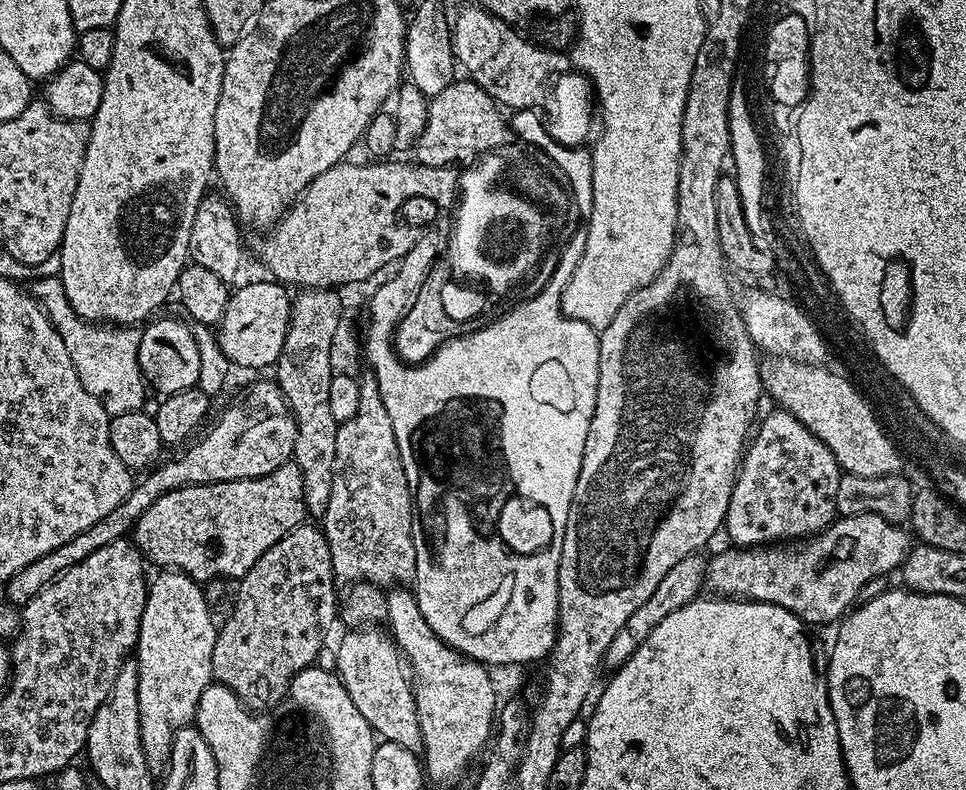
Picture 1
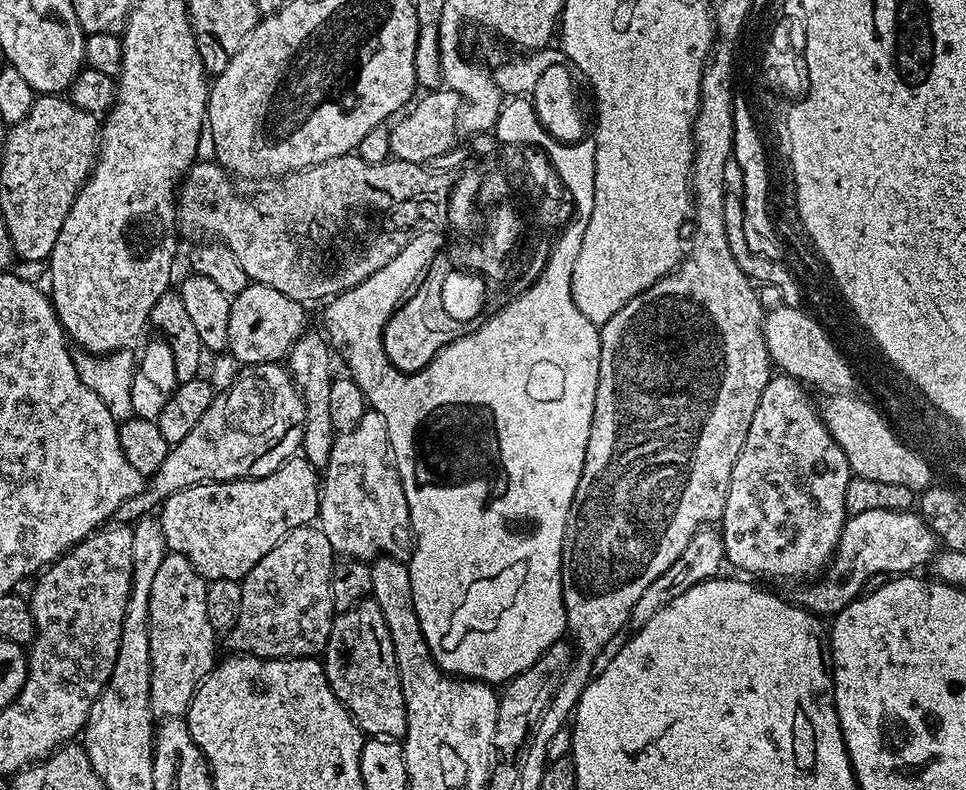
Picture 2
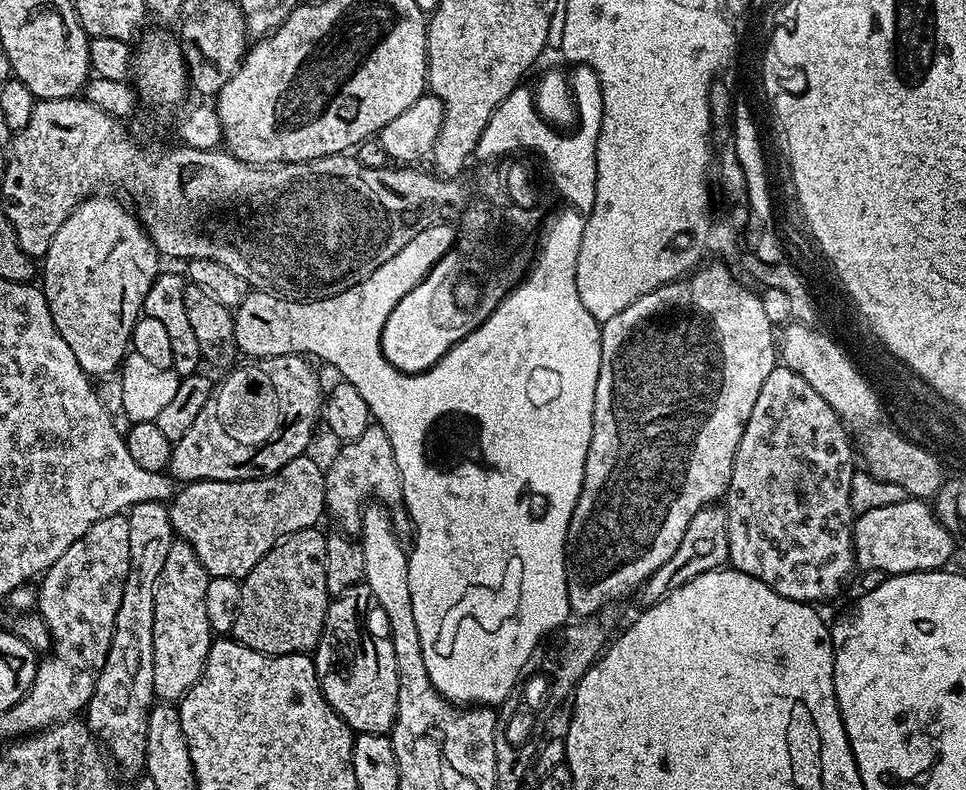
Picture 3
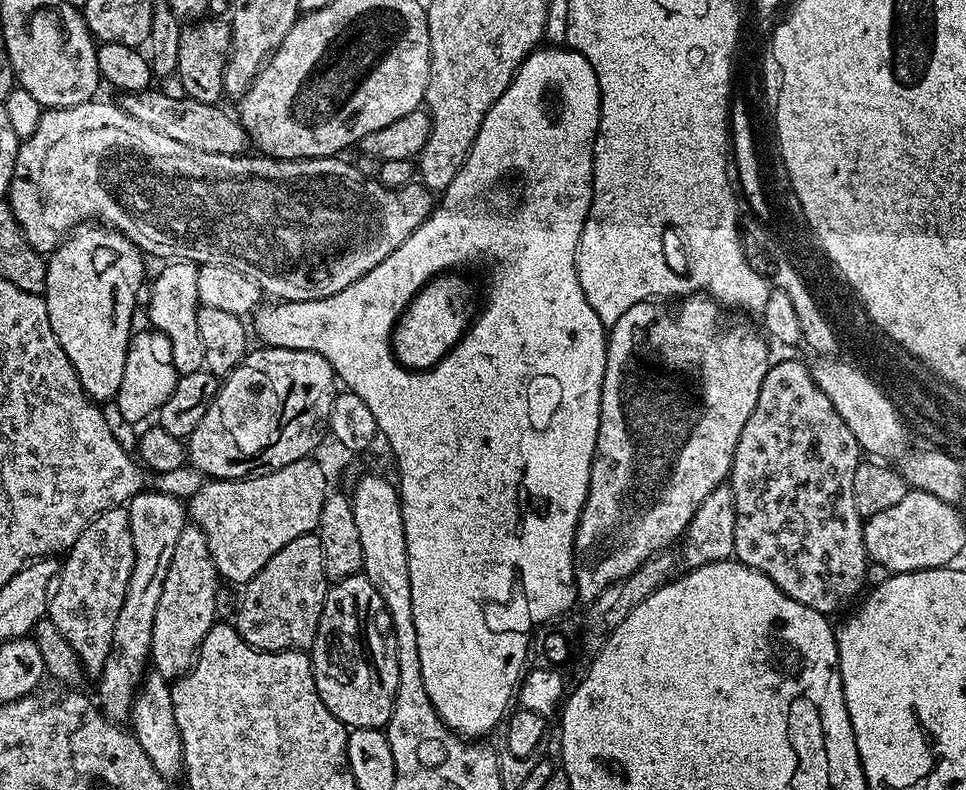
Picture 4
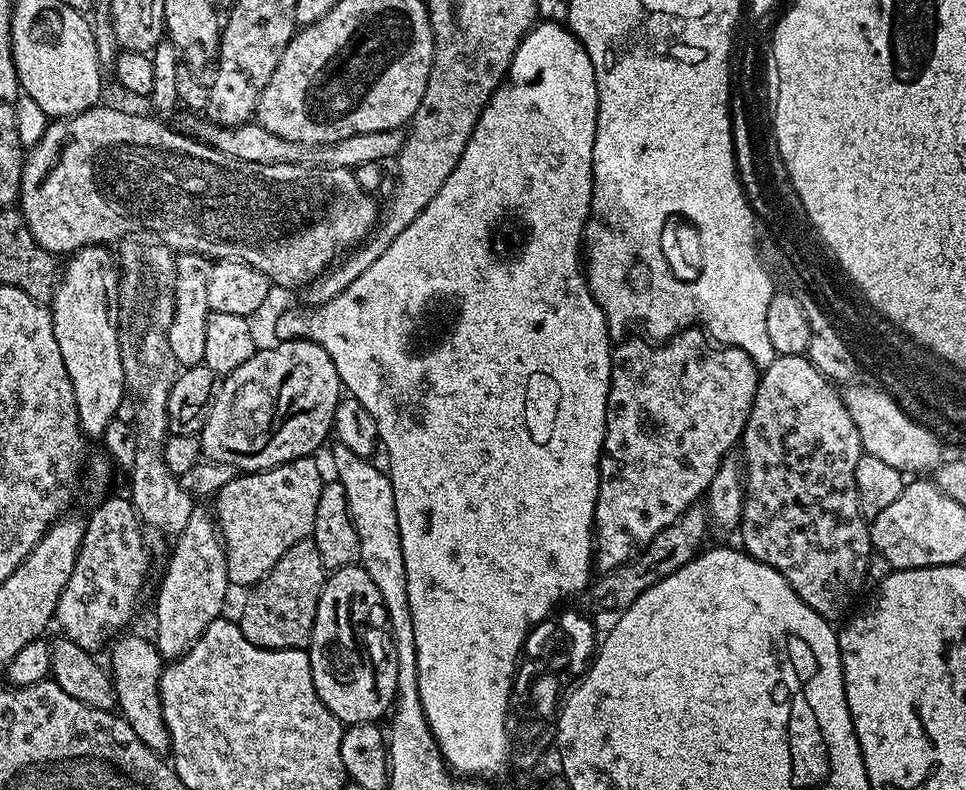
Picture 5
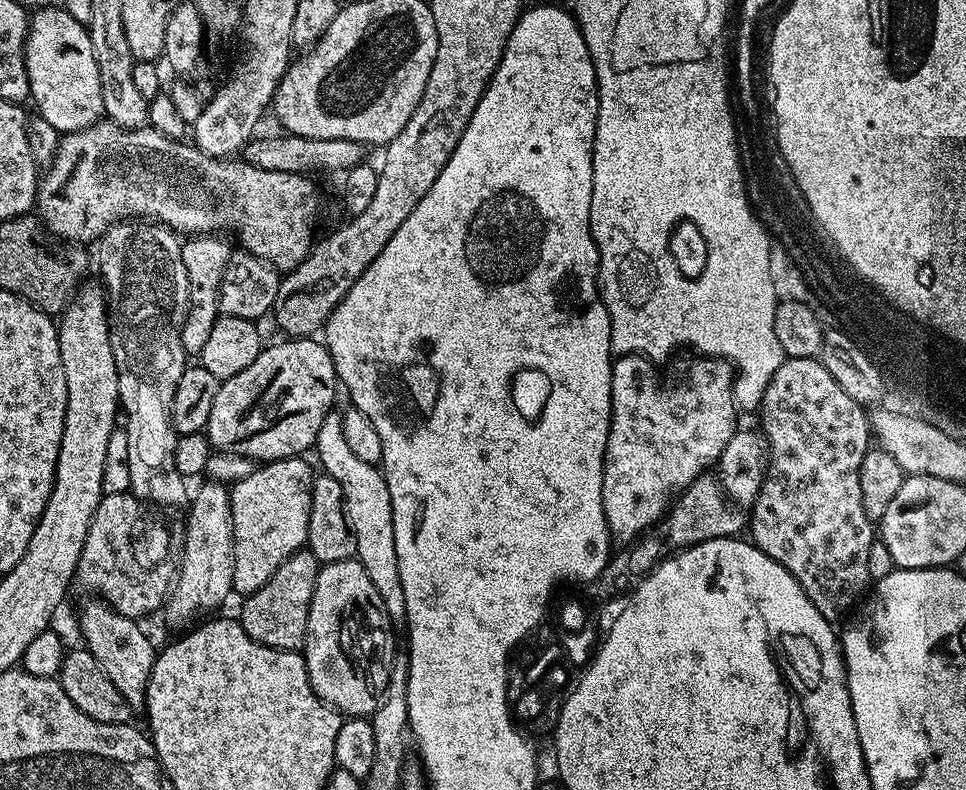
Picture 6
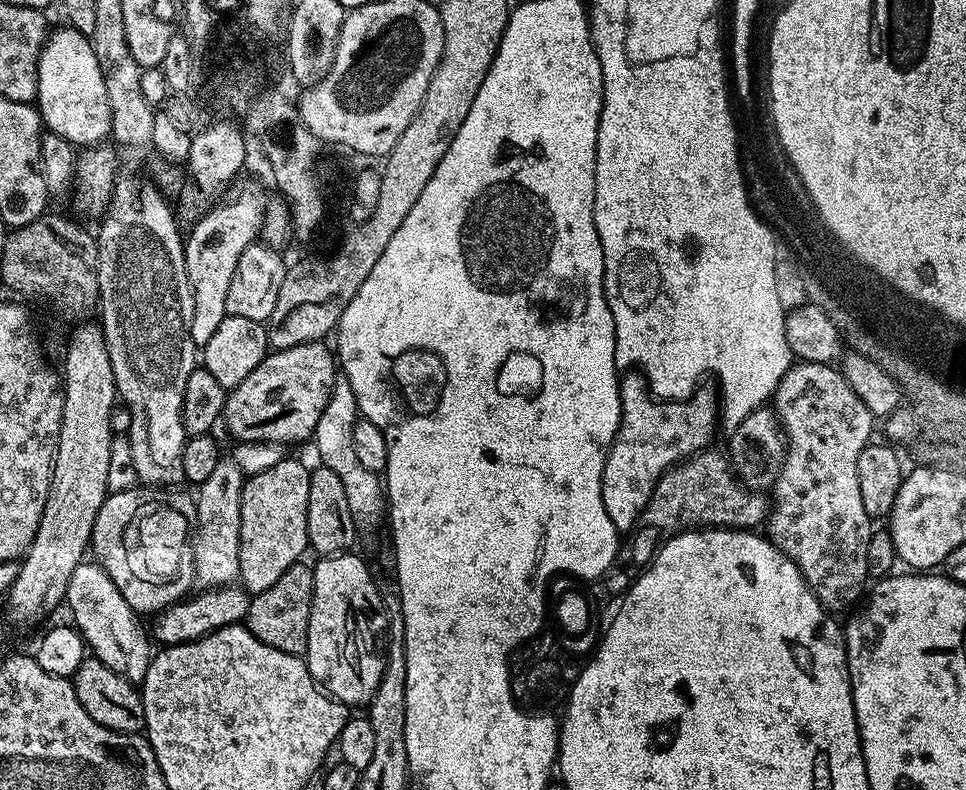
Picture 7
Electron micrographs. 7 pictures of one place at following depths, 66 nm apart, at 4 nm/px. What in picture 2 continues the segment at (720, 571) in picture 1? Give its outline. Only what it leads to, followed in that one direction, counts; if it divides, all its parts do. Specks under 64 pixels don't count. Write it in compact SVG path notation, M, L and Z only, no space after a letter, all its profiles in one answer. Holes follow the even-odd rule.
M866 510L866 514L849 515L838 538L834 563L826 574L801 587L799 603L817 617L831 618L863 593L864 583L874 574L915 573L931 561L937 548L936 536L915 511Z

